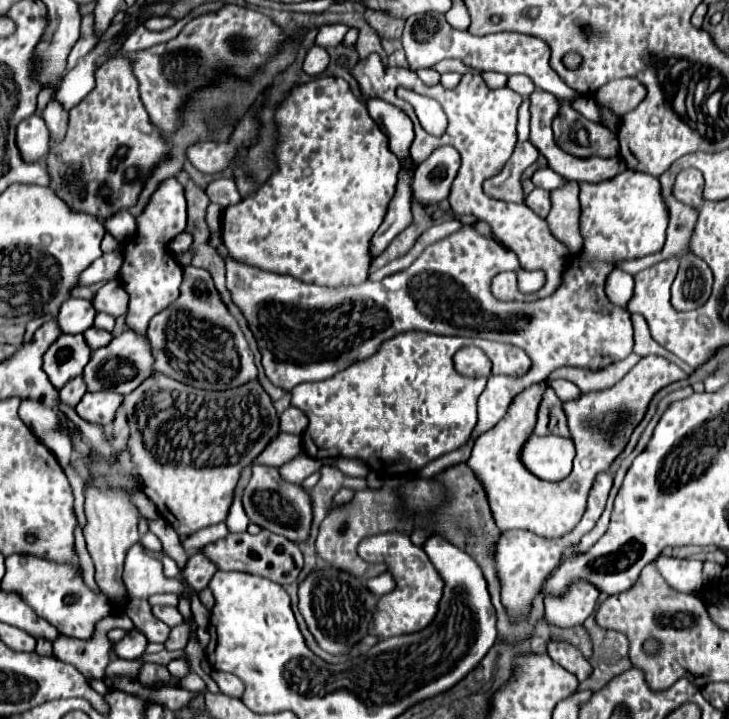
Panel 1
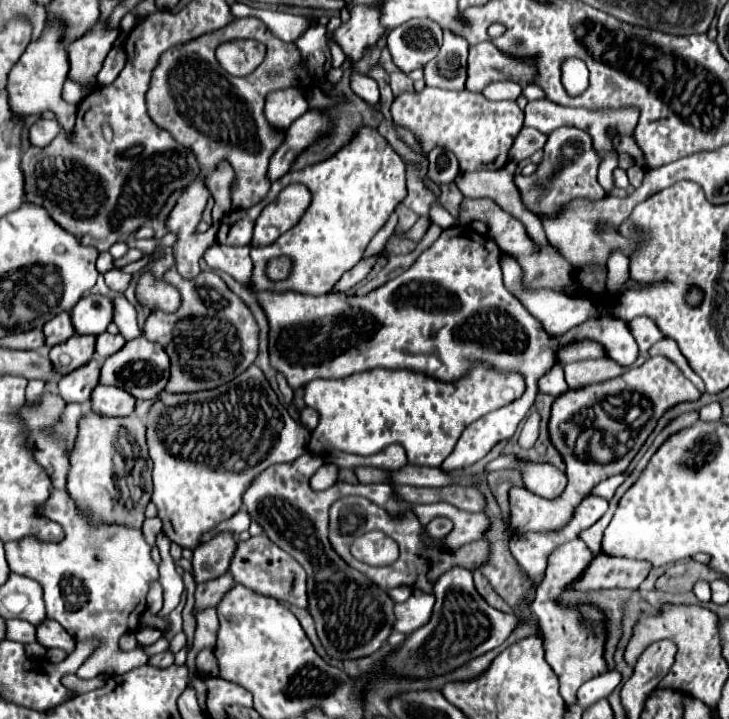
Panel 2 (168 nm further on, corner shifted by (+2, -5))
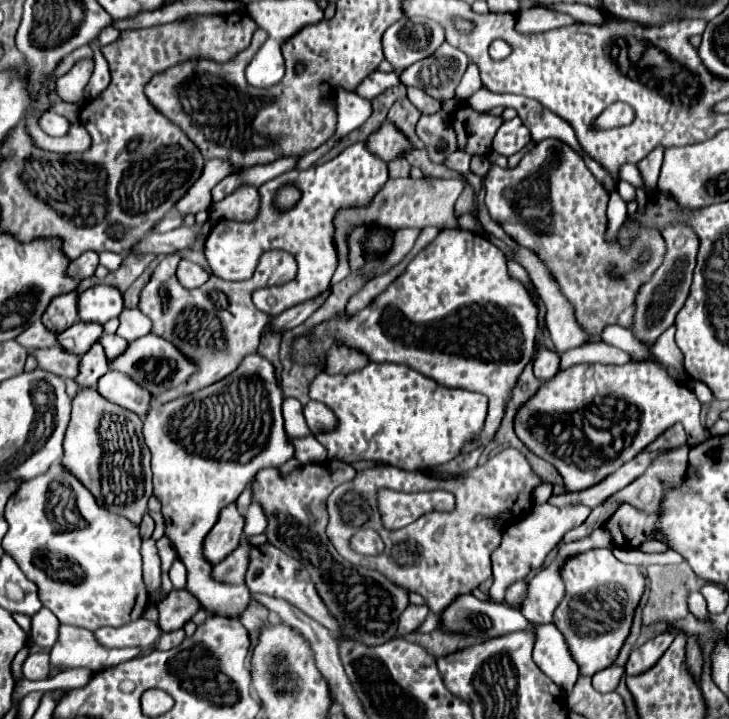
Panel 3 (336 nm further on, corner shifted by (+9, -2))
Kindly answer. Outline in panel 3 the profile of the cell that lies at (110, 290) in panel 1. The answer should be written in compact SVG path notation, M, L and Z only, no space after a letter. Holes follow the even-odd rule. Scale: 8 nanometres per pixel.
M125 308L125 312L121 312L119 320L121 320L121 324L119 324L117 334L129 342L133 342L141 336L147 336L151 332L151 320L145 314L141 314L137 308L135 310Z

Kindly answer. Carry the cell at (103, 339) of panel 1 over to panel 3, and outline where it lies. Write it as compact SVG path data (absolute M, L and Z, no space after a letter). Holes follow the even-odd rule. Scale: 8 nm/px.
M103 334L99 340L101 340L103 348L105 348L105 354L107 354L109 362L115 360L117 356L121 356L127 350L127 346L129 346L129 342L123 340L123 338L119 338L117 334Z

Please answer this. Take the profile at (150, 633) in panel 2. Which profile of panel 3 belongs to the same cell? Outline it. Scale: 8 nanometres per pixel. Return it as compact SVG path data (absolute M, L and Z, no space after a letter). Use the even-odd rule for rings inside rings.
M171 590L163 604L157 604L159 608L159 626L161 632L183 628L183 624L193 618L201 610L201 602L189 592L189 590Z

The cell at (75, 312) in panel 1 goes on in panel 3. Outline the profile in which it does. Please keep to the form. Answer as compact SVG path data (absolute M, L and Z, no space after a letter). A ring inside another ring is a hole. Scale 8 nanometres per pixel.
M99 284L79 294L79 318L83 322L105 324L123 312L123 294L115 286Z

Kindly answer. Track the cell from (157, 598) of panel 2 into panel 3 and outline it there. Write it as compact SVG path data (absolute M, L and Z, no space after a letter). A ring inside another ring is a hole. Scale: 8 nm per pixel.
M153 538L143 540L141 556L143 556L143 580L147 586L147 592L151 594L161 586L161 562L159 562L159 554Z

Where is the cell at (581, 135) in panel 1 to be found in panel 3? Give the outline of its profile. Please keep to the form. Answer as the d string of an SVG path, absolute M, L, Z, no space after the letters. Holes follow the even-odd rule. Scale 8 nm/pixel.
M541 140L537 142L519 162L515 170L503 170L495 164L491 164L491 170L485 180L487 196L485 204L489 208L491 218L509 234L519 246L535 252L539 260L547 266L547 270L553 274L553 278L559 284L561 294L573 304L575 308L575 320L581 326L581 330L589 336L587 342L601 342L603 328L607 326L621 326L621 328L631 328L633 326L633 316L635 316L635 300L641 284L651 280L655 270L661 266L663 256L665 256L665 240L661 232L655 228L647 228L641 222L633 224L629 222L627 226L633 230L633 240L629 248L621 248L619 240L615 238L613 242L607 240L607 202L609 202L609 192L595 180L595 176L589 172L585 166L583 158L563 144L561 140ZM643 250L651 250L651 260L637 268L637 258ZM611 264L617 264L621 272L625 272L623 280L615 280L607 274L607 268Z

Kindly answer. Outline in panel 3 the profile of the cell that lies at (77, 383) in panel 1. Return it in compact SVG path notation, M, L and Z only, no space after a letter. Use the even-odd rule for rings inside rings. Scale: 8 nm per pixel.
M95 342L83 356L81 356L81 372L75 378L79 386L97 386L97 380L109 370L103 346Z

